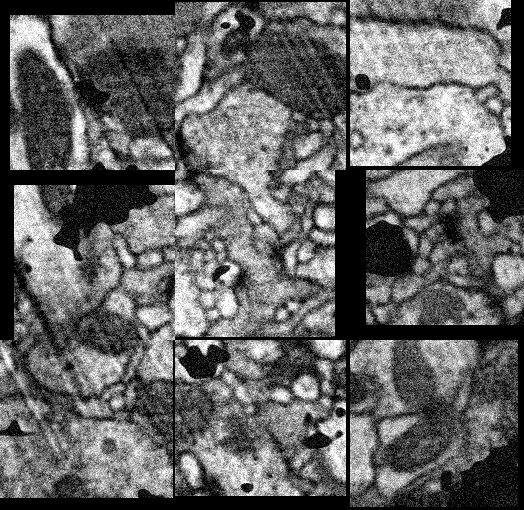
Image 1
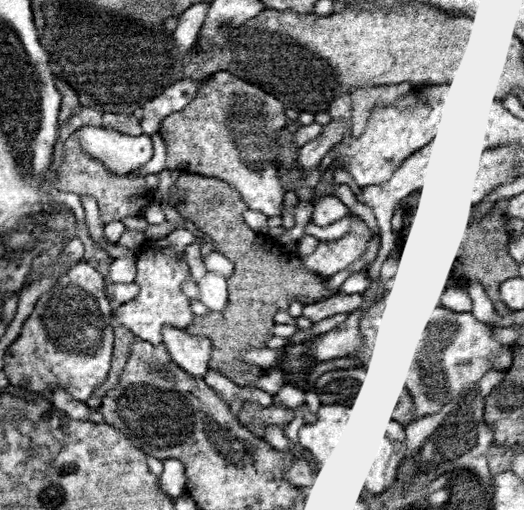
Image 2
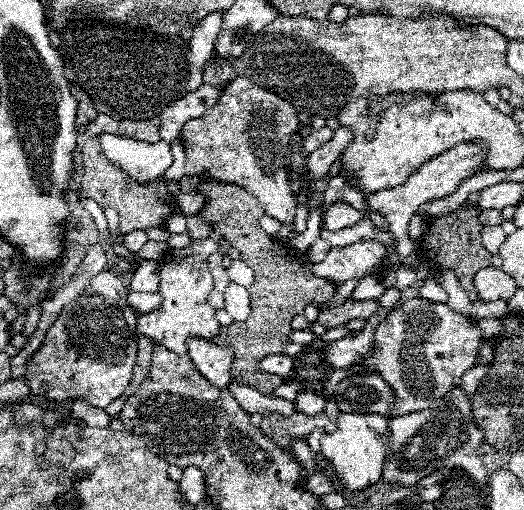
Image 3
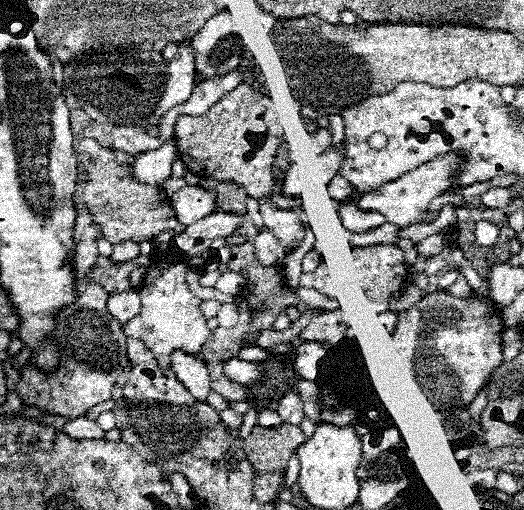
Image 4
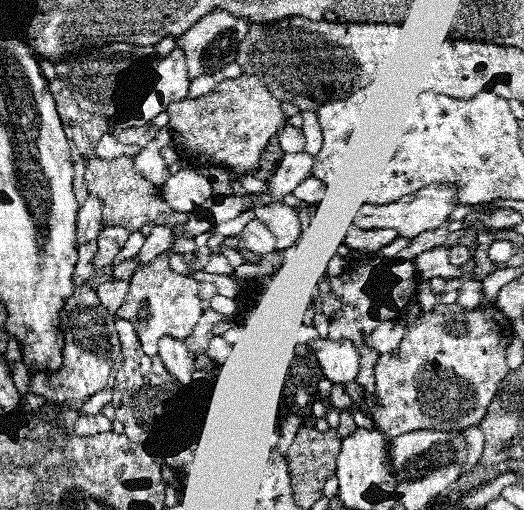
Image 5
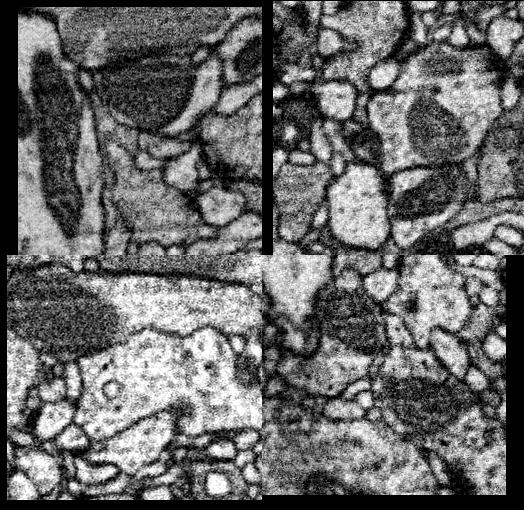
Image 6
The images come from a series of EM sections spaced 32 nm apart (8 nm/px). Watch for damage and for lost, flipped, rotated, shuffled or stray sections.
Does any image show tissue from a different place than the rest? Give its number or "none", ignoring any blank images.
none

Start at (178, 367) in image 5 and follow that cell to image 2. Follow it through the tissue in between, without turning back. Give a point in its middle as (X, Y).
(192, 353)

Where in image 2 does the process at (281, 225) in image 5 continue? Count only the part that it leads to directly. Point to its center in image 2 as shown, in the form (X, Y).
(228, 134)

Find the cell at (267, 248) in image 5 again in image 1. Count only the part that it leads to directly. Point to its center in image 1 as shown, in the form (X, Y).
(266, 239)

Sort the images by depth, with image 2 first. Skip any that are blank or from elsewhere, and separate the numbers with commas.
2, 3, 1, 4, 6, 5

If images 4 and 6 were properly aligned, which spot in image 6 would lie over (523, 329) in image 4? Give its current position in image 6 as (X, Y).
(520, 80)

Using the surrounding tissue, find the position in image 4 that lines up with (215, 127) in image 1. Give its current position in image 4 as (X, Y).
(210, 130)

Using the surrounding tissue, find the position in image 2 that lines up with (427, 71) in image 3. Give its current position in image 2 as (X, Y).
(411, 65)

